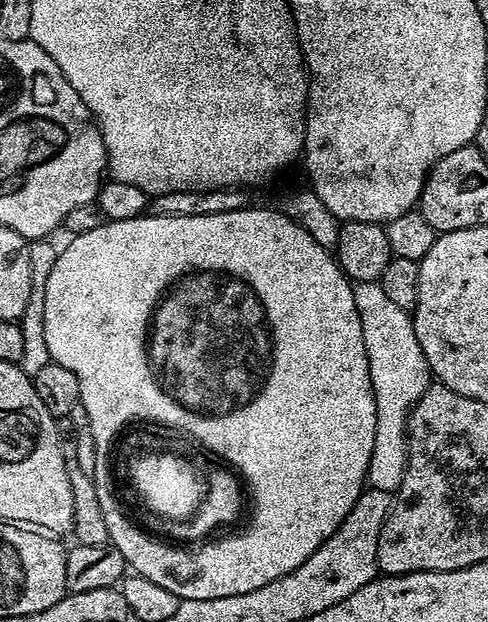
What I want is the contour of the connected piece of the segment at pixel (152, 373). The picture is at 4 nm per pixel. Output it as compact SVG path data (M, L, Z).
M245 207L238 211L226 211L218 215L190 215L189 217L145 215L121 221L105 220L104 225L94 227L94 231L75 234L71 238L72 242L65 249L61 248L57 252L54 271L50 271L50 279L46 279L46 303L44 304L46 347L50 347L53 362L66 367L77 376L78 391L80 392L78 403L82 407L86 407L86 415L90 415L90 419L118 421L112 427L108 438L111 439L112 433L116 433L116 429L120 429L120 421L128 421L128 417L156 417L156 421L172 421L172 425L184 425L184 429L192 429L192 433L196 433L196 437L204 437L204 441L208 441L208 445L212 445L212 449L220 449L220 453L228 453L228 457L232 457L232 461L236 461L236 465L240 465L240 469L244 469L244 473L248 473L248 477L252 477L252 486L256 488L256 521L252 521L252 529L248 529L248 533L244 533L244 537L234 539L233 542L222 543L221 546L200 549L200 553L180 553L178 549L174 549L174 553L170 555L170 565L164 565L164 579L156 581L158 587L166 587L166 591L174 591L174 595L178 595L181 601L222 599L226 595L246 595L250 591L258 591L258 587L266 587L266 583L274 583L274 579L282 579L282 575L290 575L290 571L302 567L302 563L306 563L306 559L310 559L310 555L314 555L314 551L318 551L318 547L322 547L322 543L326 543L326 539L330 539L330 535L334 535L334 531L338 531L338 527L344 522L346 515L350 515L354 503L366 488L370 455L374 451L374 427L376 426L374 391L370 383L370 363L366 359L366 343L362 343L362 319L358 315L358 307L354 303L353 282L340 270L340 263L335 256L329 250L323 249L287 213L279 208L276 208L277 210L252 208Z

